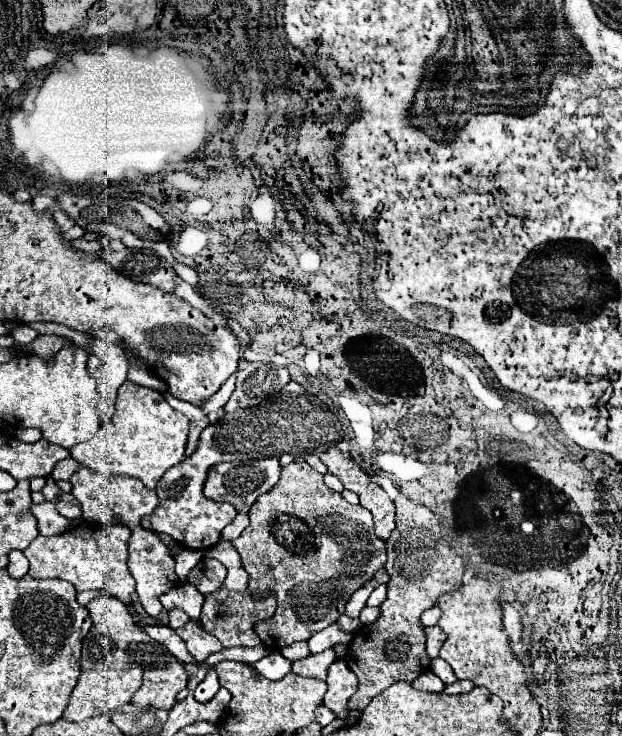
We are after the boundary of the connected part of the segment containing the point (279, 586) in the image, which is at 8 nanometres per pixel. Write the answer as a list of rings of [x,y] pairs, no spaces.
[[[335,447],[319,457],[349,491],[359,495],[363,507],[347,503],[341,493],[331,491],[323,483],[321,473],[311,469],[305,459],[297,459],[281,467],[279,483],[257,497],[255,505],[249,509],[251,523],[231,541],[249,573],[251,595],[275,595],[277,599],[275,615],[267,621],[255,623],[259,639],[271,651],[295,641],[307,641],[313,633],[333,625],[345,611],[345,603],[351,595],[367,581],[373,581],[373,575],[377,583],[389,581],[385,569],[379,567],[387,561],[383,539],[395,529],[393,501],[367,477],[359,463],[341,455]]]

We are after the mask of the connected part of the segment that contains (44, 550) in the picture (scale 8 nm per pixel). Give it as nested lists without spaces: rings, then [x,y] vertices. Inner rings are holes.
[[[83,523],[69,533],[61,533],[55,537],[39,535],[25,551],[9,553],[7,571],[13,579],[25,577],[27,571],[35,579],[57,577],[57,579],[69,581],[77,591],[103,589],[113,597],[117,597],[119,601],[131,603],[131,593],[135,591],[135,579],[131,577],[127,566],[129,535],[130,530],[119,523],[110,524],[109,527],[101,527],[99,523],[93,523],[91,527],[91,523]],[[93,561],[99,561],[99,565],[93,565]],[[29,563],[31,563],[31,569],[29,569]]]

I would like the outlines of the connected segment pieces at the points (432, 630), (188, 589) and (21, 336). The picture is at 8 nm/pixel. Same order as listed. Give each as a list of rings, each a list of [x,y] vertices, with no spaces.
[[[435,625],[435,627],[425,627],[425,635],[427,635],[427,659],[433,661],[445,641],[445,633],[441,631],[441,627]]]
[[[177,583],[169,593],[165,593],[161,597],[161,603],[165,609],[173,609],[179,607],[183,609],[191,621],[199,623],[199,615],[201,615],[201,607],[203,607],[203,595],[187,583]]]
[[[17,325],[17,327],[13,329],[11,337],[15,339],[15,345],[13,345],[13,347],[15,347],[15,349],[23,349],[23,347],[31,345],[31,343],[39,337],[39,333],[33,331],[33,329],[27,327],[27,325]]]

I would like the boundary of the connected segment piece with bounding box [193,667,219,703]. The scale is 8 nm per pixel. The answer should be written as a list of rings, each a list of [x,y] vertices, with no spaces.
[[[213,667],[207,669],[207,675],[205,675],[205,683],[199,683],[197,689],[195,689],[195,699],[199,703],[207,703],[215,697],[215,693],[219,691],[219,681],[217,681],[217,673]]]

